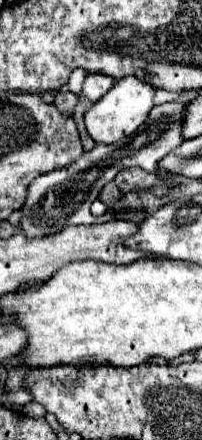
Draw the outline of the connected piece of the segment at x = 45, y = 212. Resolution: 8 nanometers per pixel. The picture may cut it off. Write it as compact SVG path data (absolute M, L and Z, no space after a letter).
M162 104L154 106L150 110L150 118L146 124L138 130L136 138L124 138L122 142L116 142L114 146L102 146L96 144L90 152L84 152L78 162L72 162L70 166L52 170L50 174L42 174L28 186L26 202L20 208L22 218L18 228L26 234L26 238L42 238L50 234L58 234L68 226L76 224L98 224L100 218L92 216L90 204L98 198L102 186L116 178L118 170L126 170L132 166L138 166L146 172L156 172L158 162L172 152L178 144L184 142L182 138L182 104Z

